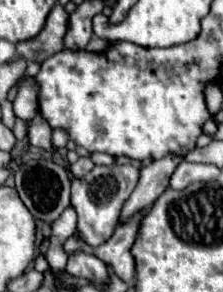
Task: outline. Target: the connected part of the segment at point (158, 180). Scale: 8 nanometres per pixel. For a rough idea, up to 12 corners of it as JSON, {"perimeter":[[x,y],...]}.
{"perimeter":[[167,155],[141,169],[119,223],[149,209],[169,187],[179,157]]}

